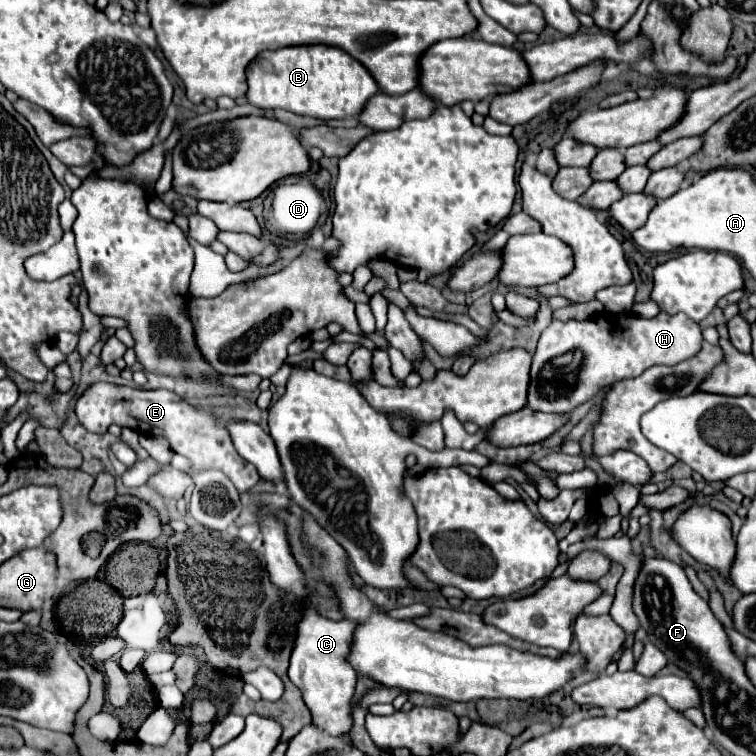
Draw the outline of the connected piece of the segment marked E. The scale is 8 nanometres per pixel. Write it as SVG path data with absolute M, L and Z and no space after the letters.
M93 383L75 401L75 415L89 433L105 433L107 427L115 423L119 427L129 427L139 435L149 435L149 437L161 435L169 441L175 453L187 457L193 463L191 467L193 471L209 471L209 469L223 471L233 481L239 493L249 491L259 481L257 469L249 461L239 457L225 427L215 423L211 413L197 411L173 391L167 389L145 391L145 389L123 387L115 383Z

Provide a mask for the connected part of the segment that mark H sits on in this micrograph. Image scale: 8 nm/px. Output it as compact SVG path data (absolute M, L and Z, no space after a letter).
M601 313L597 323L553 321L541 335L531 365L527 407L541 413L571 413L603 387L637 377L653 365L677 365L701 351L702 330L687 315L659 313L653 319Z

